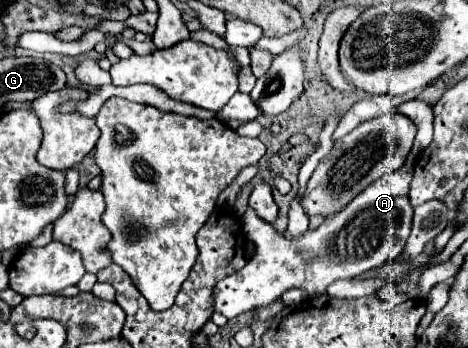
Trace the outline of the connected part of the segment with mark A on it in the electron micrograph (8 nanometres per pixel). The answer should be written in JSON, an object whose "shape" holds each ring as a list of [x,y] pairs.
{"shape":[[[401,167],[377,179],[341,211],[333,213],[329,219],[325,217],[317,229],[307,229],[299,237],[291,237],[289,233],[281,235],[273,225],[257,219],[257,215],[247,209],[243,215],[243,233],[253,239],[255,255],[245,267],[217,283],[213,295],[215,311],[233,319],[273,303],[289,289],[303,289],[309,297],[323,295],[333,281],[357,277],[397,257],[411,231],[413,207],[409,207],[407,197],[411,175],[407,167]]]}

